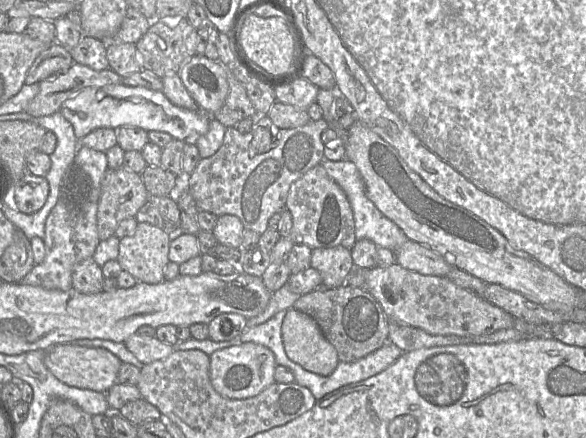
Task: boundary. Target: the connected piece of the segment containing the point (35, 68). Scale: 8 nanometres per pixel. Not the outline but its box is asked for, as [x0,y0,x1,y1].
[24,42,73,83]

